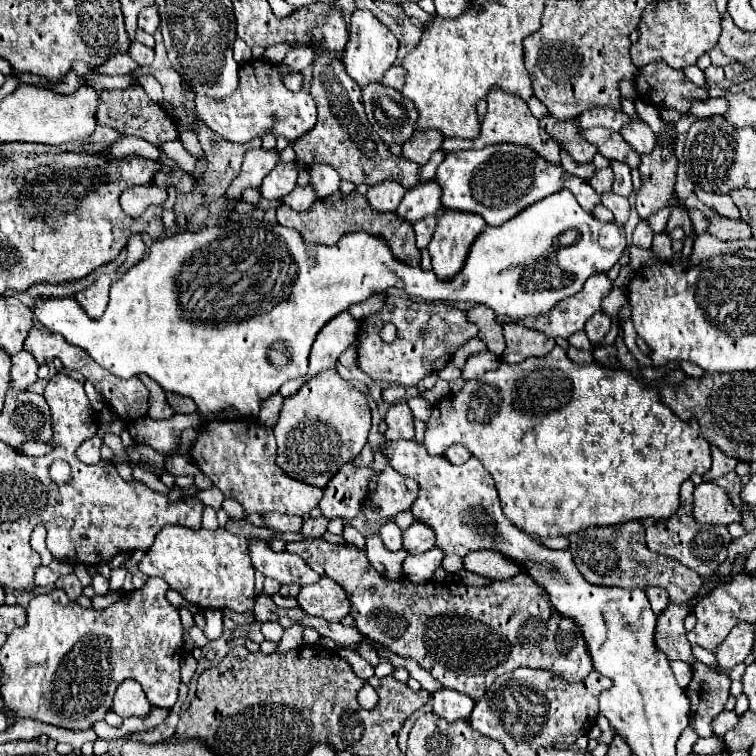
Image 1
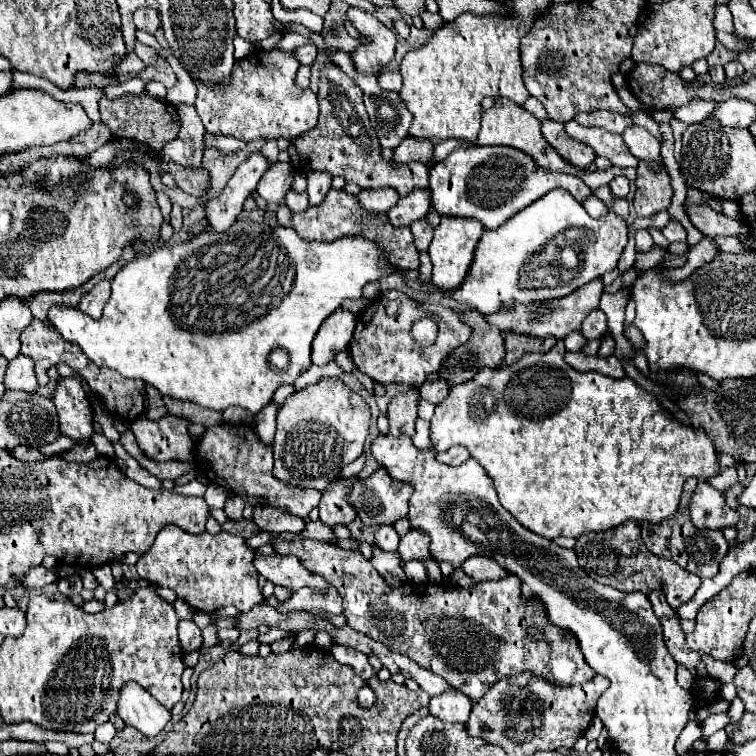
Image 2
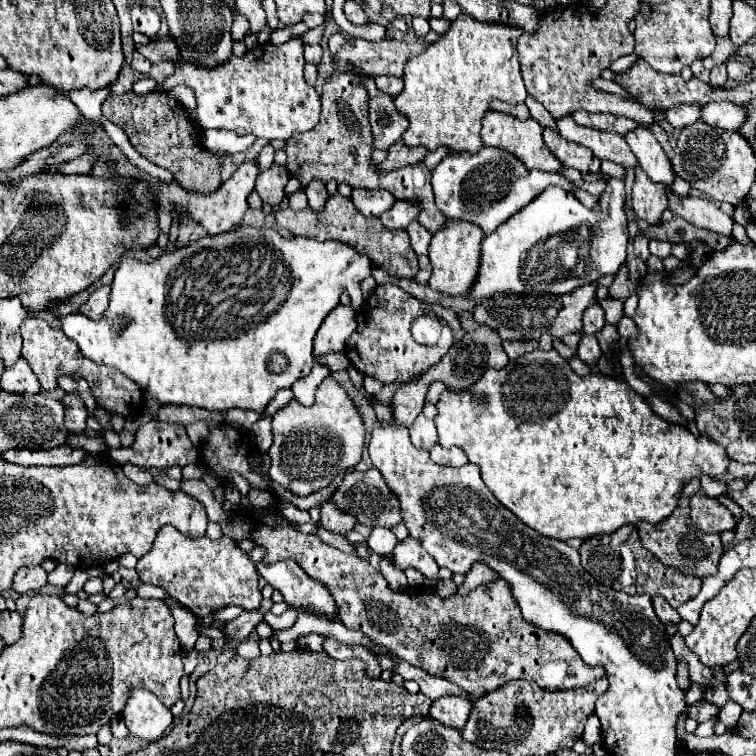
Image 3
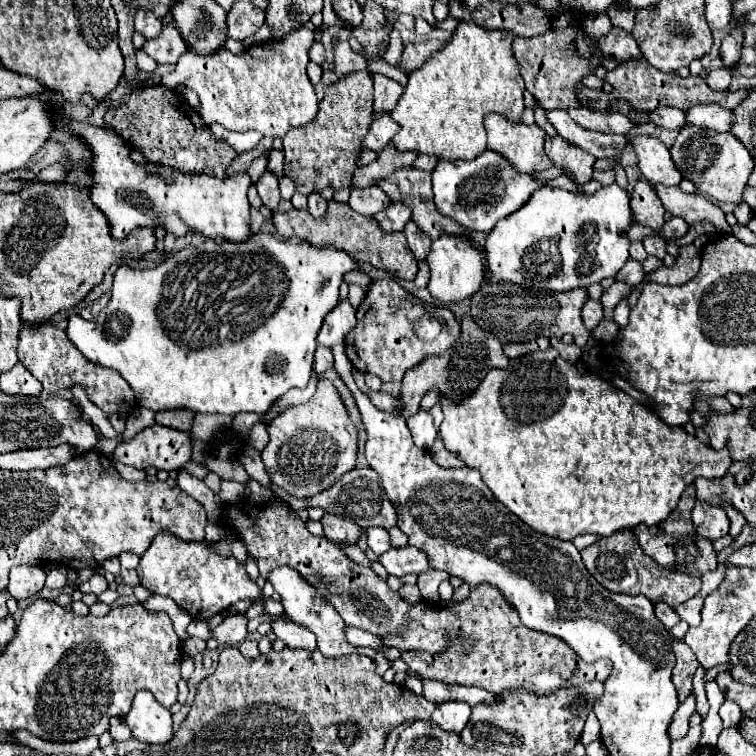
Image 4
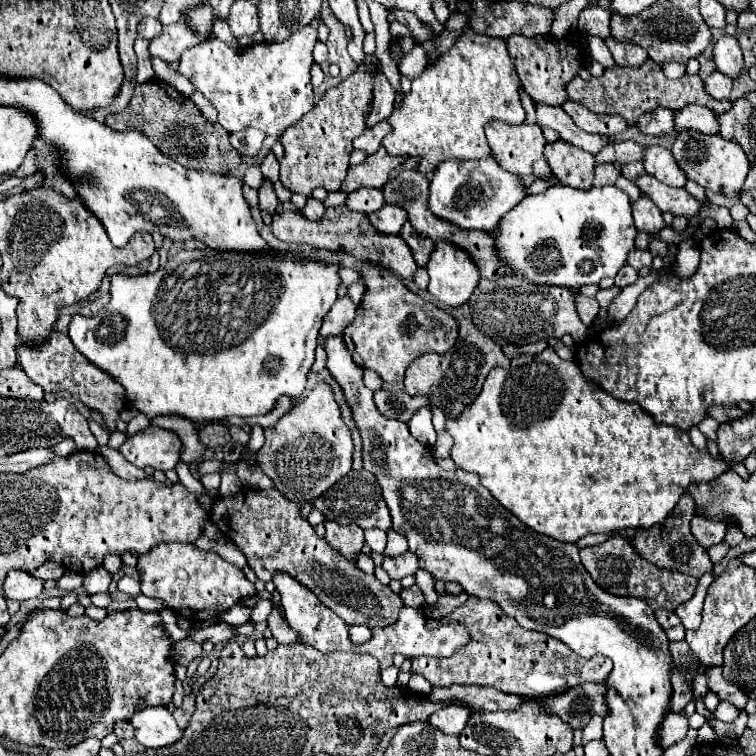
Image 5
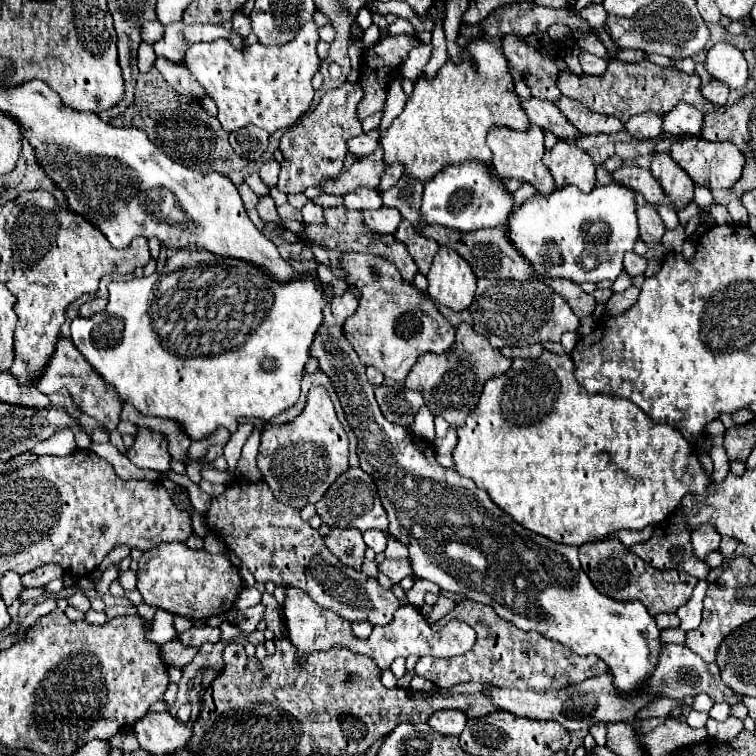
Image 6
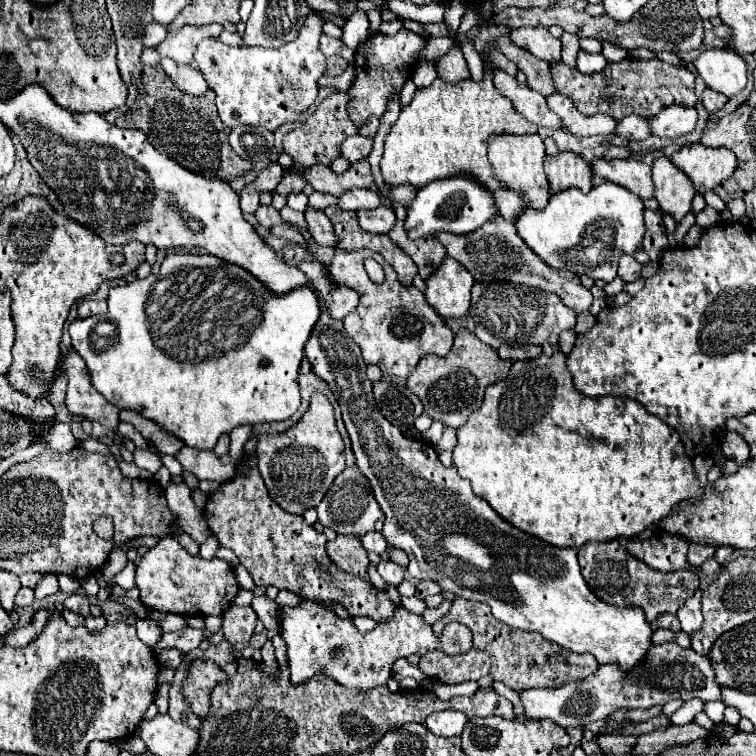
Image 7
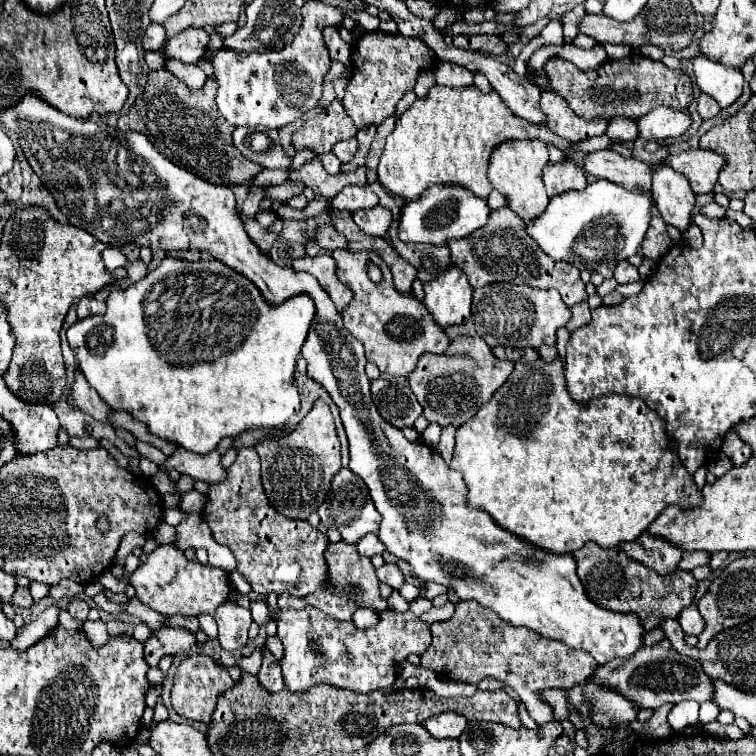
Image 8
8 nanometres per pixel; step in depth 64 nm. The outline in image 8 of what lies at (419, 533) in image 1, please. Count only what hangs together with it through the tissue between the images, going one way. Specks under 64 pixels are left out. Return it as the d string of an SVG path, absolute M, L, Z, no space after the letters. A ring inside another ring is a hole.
M384 564L382 568L376 570L376 576L380 582L386 582L396 590L404 584L404 574L400 572L400 568L396 564Z

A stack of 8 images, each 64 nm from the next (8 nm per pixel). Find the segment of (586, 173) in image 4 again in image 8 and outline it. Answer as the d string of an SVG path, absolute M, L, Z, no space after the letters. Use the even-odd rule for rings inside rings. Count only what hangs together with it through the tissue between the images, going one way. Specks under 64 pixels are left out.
M564 158L558 164L548 162L542 174L542 180L546 184L550 198L568 190L584 190L588 186L584 170L578 168L570 158Z

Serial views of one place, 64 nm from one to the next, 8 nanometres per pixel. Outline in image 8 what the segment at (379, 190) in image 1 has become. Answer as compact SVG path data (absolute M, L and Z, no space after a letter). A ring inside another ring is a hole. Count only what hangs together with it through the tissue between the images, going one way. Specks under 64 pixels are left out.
M348 186L332 200L332 208L348 210L348 212L374 208L376 204L378 204L378 196L370 190L370 186Z

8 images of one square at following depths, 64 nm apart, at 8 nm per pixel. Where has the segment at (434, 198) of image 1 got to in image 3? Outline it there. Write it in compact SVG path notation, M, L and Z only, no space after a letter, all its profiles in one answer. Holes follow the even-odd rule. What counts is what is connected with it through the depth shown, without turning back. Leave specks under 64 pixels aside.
M398 200L390 210L380 214L380 218L386 228L400 230L400 228L406 228L412 220L416 220L418 214L420 214L420 200L412 200L412 202Z

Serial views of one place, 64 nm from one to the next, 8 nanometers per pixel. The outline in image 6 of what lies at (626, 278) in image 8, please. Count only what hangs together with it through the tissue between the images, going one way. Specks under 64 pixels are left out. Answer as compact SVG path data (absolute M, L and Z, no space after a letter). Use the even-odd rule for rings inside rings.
M628 252L624 254L624 270L630 274L630 276L638 276L646 270L648 266L648 260L644 256L638 256L636 252Z

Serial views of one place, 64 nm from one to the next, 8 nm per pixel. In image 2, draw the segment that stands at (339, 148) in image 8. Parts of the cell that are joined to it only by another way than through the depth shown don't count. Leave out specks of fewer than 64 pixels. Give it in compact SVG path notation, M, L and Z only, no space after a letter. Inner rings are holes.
M306 32L306 36L310 36L310 40L312 40L312 44L316 44L316 48L326 50L328 56L332 58L332 62L334 62L336 66L340 66L350 78L354 78L354 82L356 82L356 84L362 88L362 92L364 92L364 106L366 106L366 110L368 110L370 122L372 122L372 126L374 126L374 130L376 130L376 134L378 134L378 138L380 138L382 148L396 148L396 144L400 144L400 140L404 140L404 138L408 136L408 128L410 128L410 124L412 124L412 112L408 112L404 100L400 100L400 94L398 94L398 92L392 92L392 90L382 90L382 88L378 86L378 80L376 80L374 74L358 74L358 72L354 70L354 66L352 66L350 56L348 56L346 52L342 52L342 50L336 50L336 48L326 46L326 42L322 40L320 34Z

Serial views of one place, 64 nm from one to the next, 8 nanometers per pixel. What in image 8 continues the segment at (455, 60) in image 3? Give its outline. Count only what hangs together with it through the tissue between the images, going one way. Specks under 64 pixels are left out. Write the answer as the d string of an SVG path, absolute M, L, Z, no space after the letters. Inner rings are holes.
M432 86L426 98L418 98L400 116L394 132L386 138L378 178L406 202L416 200L432 184L458 184L488 198L492 192L486 176L488 158L494 146L512 138L538 138L538 126L512 114L494 90L484 94L476 86Z

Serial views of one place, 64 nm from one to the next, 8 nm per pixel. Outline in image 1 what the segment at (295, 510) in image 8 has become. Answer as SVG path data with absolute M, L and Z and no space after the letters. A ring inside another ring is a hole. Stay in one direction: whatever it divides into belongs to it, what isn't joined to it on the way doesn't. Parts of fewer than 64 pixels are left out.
M334 368L308 380L294 396L284 398L274 436L278 442L278 466L296 480L324 488L340 464L354 460L370 432L370 406L362 392L344 380Z

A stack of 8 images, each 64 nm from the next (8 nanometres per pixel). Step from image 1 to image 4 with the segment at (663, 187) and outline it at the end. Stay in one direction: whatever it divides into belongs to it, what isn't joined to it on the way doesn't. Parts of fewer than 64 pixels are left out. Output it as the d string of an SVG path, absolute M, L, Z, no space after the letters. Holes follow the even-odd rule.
M640 178L630 196L630 208L636 216L636 222L648 228L660 228L664 224L664 206L656 196L652 184Z

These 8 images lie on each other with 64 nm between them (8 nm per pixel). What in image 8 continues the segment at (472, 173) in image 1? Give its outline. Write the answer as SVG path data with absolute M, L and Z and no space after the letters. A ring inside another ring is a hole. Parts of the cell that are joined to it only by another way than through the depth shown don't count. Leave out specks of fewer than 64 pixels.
M432 186L420 200L406 204L400 218L400 240L404 242L428 242L428 244L444 244L446 238L466 238L474 230L482 228L488 220L490 206L486 198L480 198L468 188L458 186Z

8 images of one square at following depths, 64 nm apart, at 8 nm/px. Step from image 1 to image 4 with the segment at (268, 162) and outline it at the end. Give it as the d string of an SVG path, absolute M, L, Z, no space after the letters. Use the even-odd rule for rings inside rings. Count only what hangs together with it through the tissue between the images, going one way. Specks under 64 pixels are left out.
M68 124L76 134L86 138L94 152L92 162L92 202L104 212L110 220L112 236L122 240L130 230L138 226L164 226L168 232L176 236L186 234L188 230L198 230L206 238L214 240L246 240L250 234L250 204L248 204L248 188L252 180L246 170L226 176L224 180L216 180L210 176L184 176L168 166L148 164L138 166L128 158L128 144L114 136L108 130L84 126L84 124Z

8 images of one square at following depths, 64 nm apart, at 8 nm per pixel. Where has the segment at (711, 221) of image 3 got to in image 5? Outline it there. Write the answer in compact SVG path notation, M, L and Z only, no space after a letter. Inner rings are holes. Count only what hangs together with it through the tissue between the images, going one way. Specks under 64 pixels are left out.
M642 174L636 184L648 198L654 200L654 204L660 210L670 212L674 216L684 216L686 220L692 220L694 216L698 216L706 204L706 202L696 200L684 188L670 188L666 184L660 184L656 178L648 174Z

